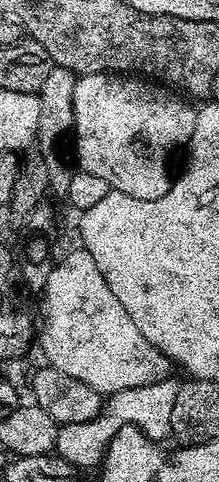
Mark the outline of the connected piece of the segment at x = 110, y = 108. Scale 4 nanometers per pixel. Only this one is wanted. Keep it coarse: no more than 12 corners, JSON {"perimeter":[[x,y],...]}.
{"perimeter":[[133,75],[78,76],[77,165],[167,195],[197,109]]}

